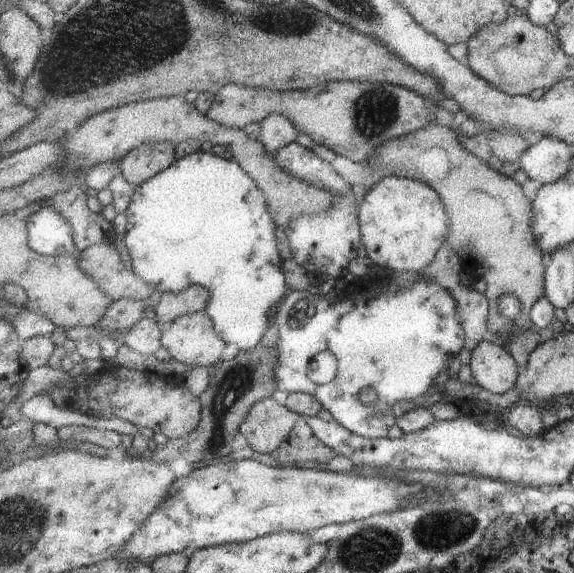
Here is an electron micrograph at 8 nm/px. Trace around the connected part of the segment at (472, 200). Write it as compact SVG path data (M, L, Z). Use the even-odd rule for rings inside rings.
M437 125L387 141L378 148L369 166L375 170L367 188L369 191L385 176L397 174L397 177L430 185L442 197L451 220L447 242L462 259L462 271L473 279L482 278L485 281L484 296L489 300L488 329L491 339L504 345L517 327L523 330L534 328L531 310L546 296L546 269L543 251L534 234L533 204L513 177L490 168L485 161L463 148L451 127ZM503 294L515 294L523 304L517 326L508 326L506 318L499 312L497 302Z

